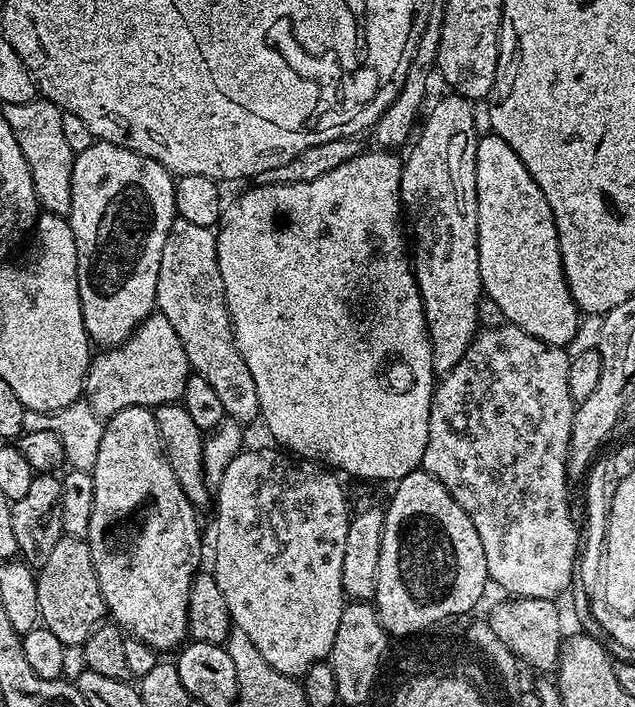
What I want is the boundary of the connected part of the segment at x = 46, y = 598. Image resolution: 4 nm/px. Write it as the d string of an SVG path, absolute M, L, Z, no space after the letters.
M61 535L46 562L36 572L38 586L38 610L40 624L58 637L65 646L82 646L86 638L106 616L102 590L98 586L98 574L94 574L94 558L90 558L87 539Z

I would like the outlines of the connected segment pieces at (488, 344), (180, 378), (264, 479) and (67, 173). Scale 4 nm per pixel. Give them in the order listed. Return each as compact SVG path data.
M506 322L506 323L504 323L504 324L503 324L503 325L502 325L502 326L498 326L498 327L497 327L497 328L485 328L485 327L481 327L481 328L480 328L480 329L479 329L479 331L477 331L477 334L476 334L476 336L475 336L475 338L474 338L474 339L472 339L472 342L471 342L471 344L470 344L470 346L469 346L469 347L468 347L468 349L467 349L467 350L466 350L466 354L462 354L462 358L461 358L461 359L460 359L460 361L459 361L459 362L458 362L458 366L454 366L454 367L453 367L453 368L451 368L451 370L449 370L449 372L445 372L445 373L443 373L443 375L441 375L441 376L440 376L440 377L439 377L439 380L438 380L438 383L437 383L437 384L436 384L436 385L435 385L435 388L434 388L434 391L433 391L433 394L432 394L432 409L431 409L431 410L430 410L430 434L429 434L429 435L428 435L428 437L427 437L427 438L426 438L426 454L422 454L422 462L421 462L421 463L420 463L420 468L421 468L421 469L423 469L423 471L425 471L425 472L429 472L429 473L430 473L430 475L432 475L432 476L433 476L433 477L434 477L434 478L438 478L438 482L442 482L442 486L446 486L446 490L450 490L450 494L451 494L451 495L452 495L452 497L453 497L453 498L454 498L454 502L458 502L458 506L462 506L462 510L466 510L466 514L470 514L470 522L474 522L474 530L478 530L478 538L482 538L482 554L486 554L486 566L487 566L487 567L488 567L488 578L489 578L489 581L491 581L491 583L492 583L492 584L493 584L493 585L495 585L495 584L497 584L497 586L498 586L498 587L500 587L500 588L505 588L505 590L506 590L506 591L508 591L508 592L505 592L505 593L508 593L508 594L511 594L511 595L512 595L512 596L513 596L513 597L516 597L516 598L519 598L519 597L521 597L521 596L525 596L525 597L526 597L526 598L542 598L542 599L543 599L543 600L551 600L551 601L555 601L555 600L556 600L556 599L557 599L557 597L556 597L556 596L560 596L560 595L562 595L562 594L563 594L563 592L564 592L564 591L566 591L566 590L567 590L567 588L568 588L568 587L570 587L570 586L571 586L571 584L572 584L572 574L573 574L573 578L574 578L574 573L575 573L575 572L576 572L576 571L577 571L577 568L578 568L578 549L579 549L579 548L580 548L580 547L581 547L581 544L582 544L582 532L581 532L581 529L580 529L580 528L579 528L579 527L578 527L578 529L576 529L576 520L575 520L575 518L574 518L574 517L572 517L572 500L571 500L571 498L570 498L570 497L568 497L568 480L569 480L569 481L570 481L570 473L569 473L569 471L568 471L568 452L569 452L569 451L571 451L571 449L572 449L572 423L573 423L573 422L574 422L574 414L575 414L575 413L576 413L576 410L577 410L577 407L578 407L578 404L577 404L577 401L575 401L575 400L573 400L573 398L572 398L572 395L571 395L571 394L570 394L570 366L569 366L569 365L568 365L568 362L569 362L569 359L570 359L570 357L569 357L569 355L568 355L568 353L567 353L567 351L565 351L565 349L564 349L564 348L563 348L563 347L560 347L560 346L557 346L557 345L555 345L555 344L547 344L547 343L546 343L546 342L542 342L542 341L541 341L541 340L539 340L539 339L538 339L538 338L534 338L534 334L528 334L528 333L527 333L527 332L526 332L526 330L525 330L525 329L524 329L524 328L519 328L519 326L518 326L518 325L516 325L516 324L510 324L510 323L507 323L507 322Z
M153 310L137 326L135 332L115 346L105 347L91 357L88 373L84 379L83 399L88 401L90 410L96 416L107 418L126 410L130 406L155 410L159 404L174 404L183 397L186 390L186 378L190 375L186 350L182 350L182 338L170 326L170 321L159 310Z
M252 448L249 450L241 450L226 466L226 470L220 475L218 483L214 488L214 508L216 504L216 568L214 567L214 575L218 586L222 590L222 594L226 598L226 606L232 615L232 622L235 627L242 630L242 634L246 634L246 638L250 638L250 642L254 642L254 650L258 650L258 654L262 654L262 658L266 658L266 662L270 662L270 666L274 666L274 670L278 670L282 674L293 678L302 678L306 674L306 670L310 670L310 666L327 661L332 654L334 646L334 634L338 634L338 622L342 622L342 610L346 603L344 587L342 586L342 557L346 554L346 530L350 519L350 511L348 512L348 496L344 493L344 488L340 485L341 477L335 471L329 470L325 465L315 461L297 458L295 455L289 454L284 450L272 448Z
M37 98L30 102L5 104L2 114L10 125L10 130L14 130L14 138L22 149L22 158L26 158L26 166L30 166L30 178L34 182L37 205L45 212L67 217L72 208L70 186L74 153L70 150L66 134L62 130L64 113L54 102Z

